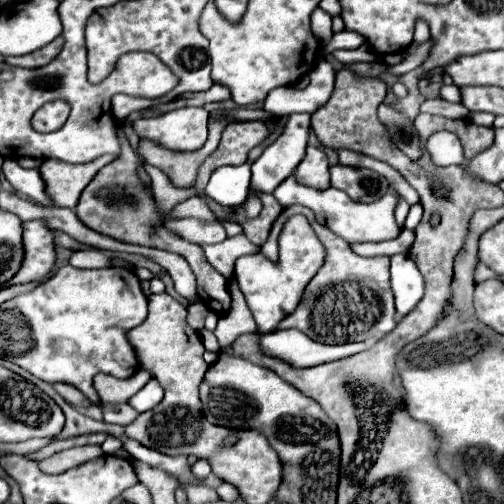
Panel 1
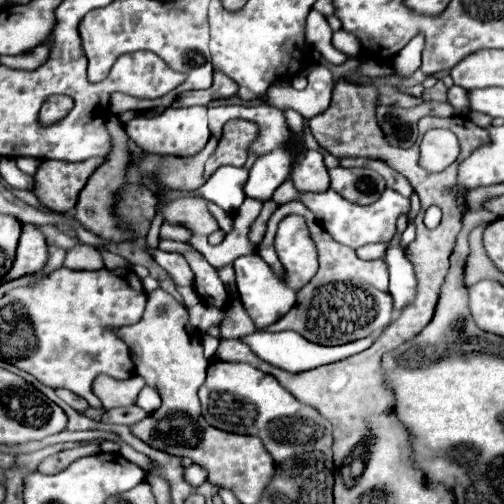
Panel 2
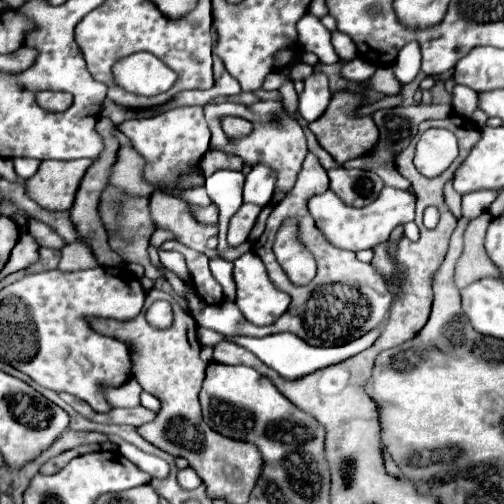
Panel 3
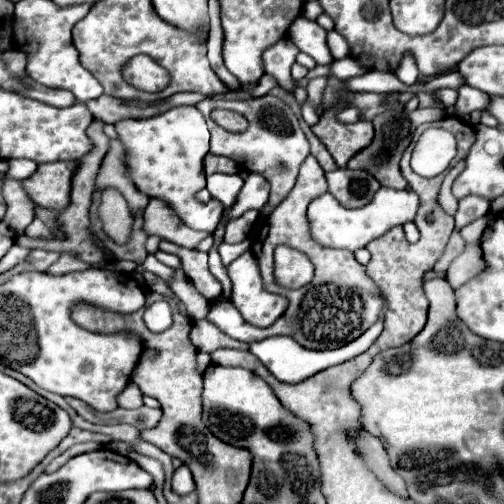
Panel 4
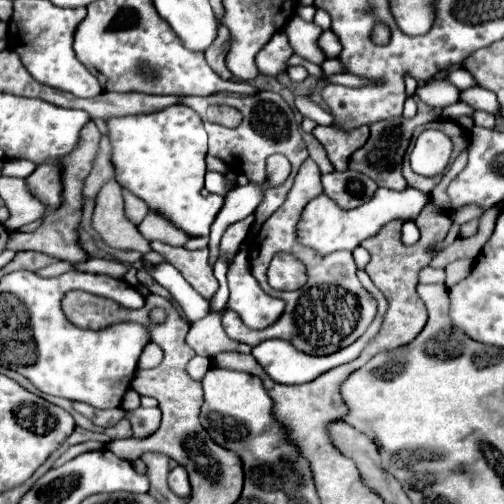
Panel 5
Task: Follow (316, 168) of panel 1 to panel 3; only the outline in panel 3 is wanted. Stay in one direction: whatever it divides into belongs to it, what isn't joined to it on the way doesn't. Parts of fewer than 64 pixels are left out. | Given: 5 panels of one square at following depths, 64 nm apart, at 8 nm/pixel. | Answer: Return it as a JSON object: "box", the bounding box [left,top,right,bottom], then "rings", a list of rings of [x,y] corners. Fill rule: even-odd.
{"box":[196,154,392,346],"rings":[[[308,154],[304,164],[302,164],[302,170],[298,174],[296,186],[292,188],[292,192],[288,192],[288,196],[284,196],[284,200],[280,200],[274,206],[274,210],[270,212],[270,216],[266,220],[264,234],[256,242],[252,242],[252,252],[256,256],[260,256],[260,260],[264,262],[268,278],[272,278],[272,284],[276,284],[276,288],[280,288],[282,292],[290,294],[292,304],[290,304],[288,312],[284,312],[284,316],[280,316],[274,324],[260,328],[260,326],[254,326],[248,320],[244,320],[244,316],[240,314],[235,302],[223,301],[219,304],[206,306],[198,314],[196,322],[200,326],[212,328],[212,330],[216,330],[216,332],[220,332],[228,338],[230,336],[262,338],[262,336],[268,336],[268,334],[292,332],[292,334],[300,336],[306,344],[312,344],[312,346],[340,346],[340,344],[346,344],[348,340],[360,338],[362,334],[366,334],[368,330],[372,330],[372,328],[376,328],[384,322],[384,318],[388,316],[388,310],[390,310],[392,294],[388,292],[382,276],[370,264],[360,262],[354,252],[340,250],[340,248],[332,246],[330,242],[326,242],[324,236],[314,226],[314,220],[308,212],[308,200],[314,194],[324,194],[326,190],[328,190],[326,170],[320,166],[320,162],[314,154]],[[286,218],[294,218],[298,222],[298,238],[316,258],[318,274],[314,276],[312,284],[292,286],[288,282],[286,274],[282,272],[280,264],[274,258],[272,244],[276,240],[276,232],[280,230],[280,224]]]}

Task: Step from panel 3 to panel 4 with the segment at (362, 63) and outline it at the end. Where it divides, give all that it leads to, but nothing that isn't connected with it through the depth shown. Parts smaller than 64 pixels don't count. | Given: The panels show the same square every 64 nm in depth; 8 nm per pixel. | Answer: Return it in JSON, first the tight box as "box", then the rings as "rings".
{"box":[330,58,366,80],"rings":[[[342,58],[342,60],[334,60],[330,64],[330,76],[336,76],[338,80],[346,80],[350,76],[358,76],[358,74],[366,74],[366,70],[362,66],[358,66],[352,58]]]}

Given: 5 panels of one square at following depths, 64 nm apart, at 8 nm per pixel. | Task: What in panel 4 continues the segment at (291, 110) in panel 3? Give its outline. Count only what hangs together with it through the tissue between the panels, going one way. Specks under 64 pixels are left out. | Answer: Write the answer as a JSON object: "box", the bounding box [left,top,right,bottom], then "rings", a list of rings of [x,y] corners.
{"box":[262,38,300,86],"rings":[[[288,38],[278,40],[262,56],[262,60],[264,60],[264,72],[270,74],[270,76],[274,76],[276,82],[282,86],[282,80],[292,80],[290,66],[294,64],[294,58],[296,58],[298,52],[300,50]]]}

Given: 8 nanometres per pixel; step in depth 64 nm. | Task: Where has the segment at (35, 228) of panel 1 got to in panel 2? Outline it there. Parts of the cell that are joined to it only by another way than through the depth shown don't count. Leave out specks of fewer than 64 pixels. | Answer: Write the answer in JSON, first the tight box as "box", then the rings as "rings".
{"box":[10,228,46,274],"rings":[[[22,228],[22,236],[16,248],[16,260],[10,268],[10,272],[24,272],[34,274],[44,268],[46,264],[46,240],[44,236],[34,228]]]}

